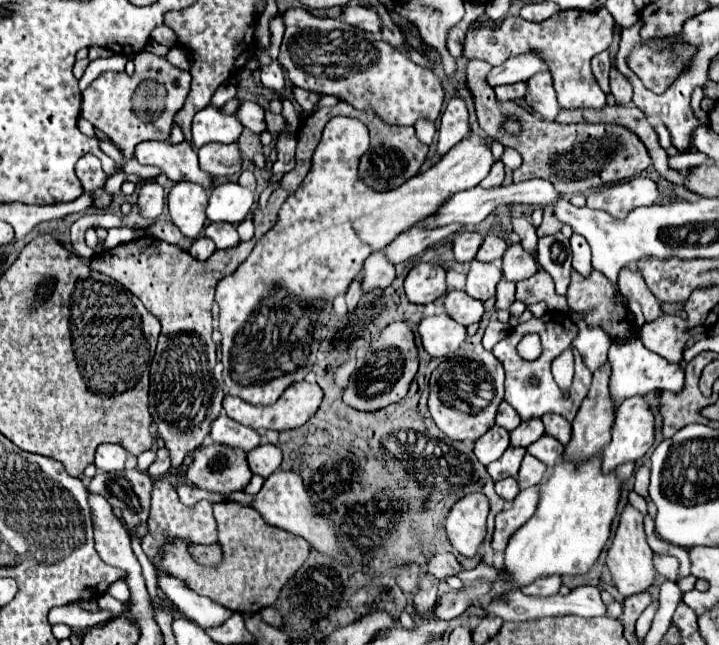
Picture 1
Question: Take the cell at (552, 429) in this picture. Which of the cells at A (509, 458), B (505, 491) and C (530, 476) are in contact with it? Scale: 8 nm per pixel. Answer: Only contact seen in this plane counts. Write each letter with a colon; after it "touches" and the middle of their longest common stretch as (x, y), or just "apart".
A: apart
B: apart
C: apart

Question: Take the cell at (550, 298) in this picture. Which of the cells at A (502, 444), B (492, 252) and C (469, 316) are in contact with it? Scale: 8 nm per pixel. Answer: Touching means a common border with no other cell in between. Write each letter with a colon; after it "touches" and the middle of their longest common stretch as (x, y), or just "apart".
A: apart
B: apart
C: apart

